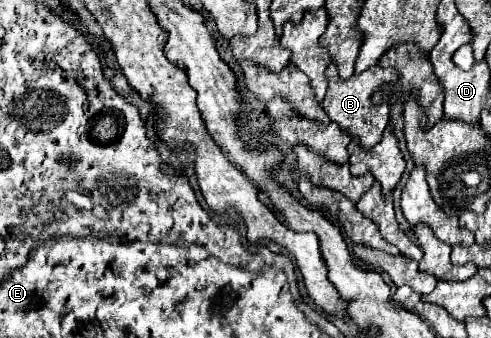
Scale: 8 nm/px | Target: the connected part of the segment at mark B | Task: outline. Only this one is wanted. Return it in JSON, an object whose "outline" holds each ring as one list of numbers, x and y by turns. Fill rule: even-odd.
{"outline":[[330,63,328,69,326,69,326,75,328,75,328,91,326,91,322,107,330,115,330,121,338,123,350,137,358,137,360,145,364,149,374,147,382,139,382,131,388,125,388,111,390,111,390,107,388,107,386,101,380,103,380,105,374,105,372,103,372,95,382,91,382,87,386,87,388,97,390,97,394,81,398,81,398,71,394,67,382,69,382,67,376,65,372,69,366,69,364,73,352,75,348,81,340,81,336,63]]}

